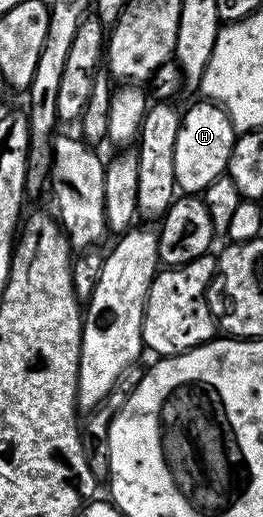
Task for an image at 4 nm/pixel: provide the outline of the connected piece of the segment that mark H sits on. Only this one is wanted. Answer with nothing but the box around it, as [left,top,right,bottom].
[174,99,238,195]

